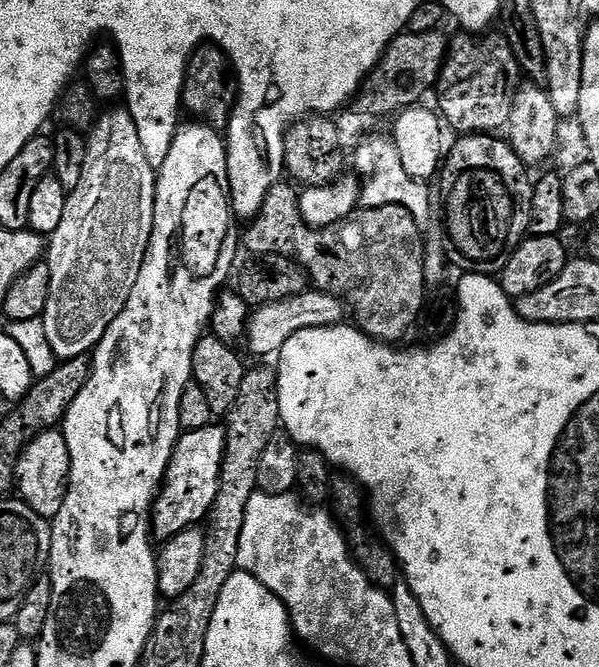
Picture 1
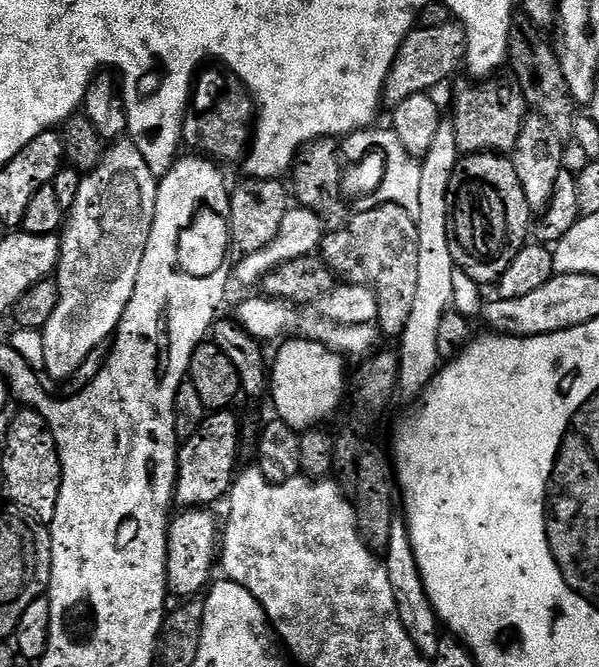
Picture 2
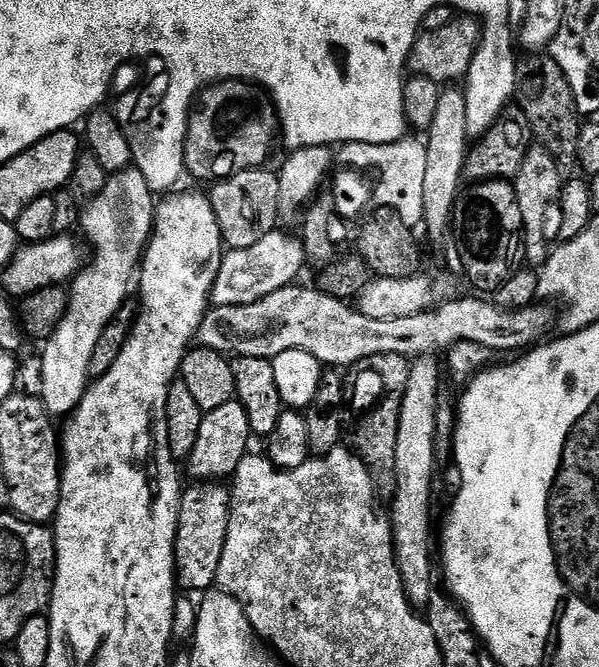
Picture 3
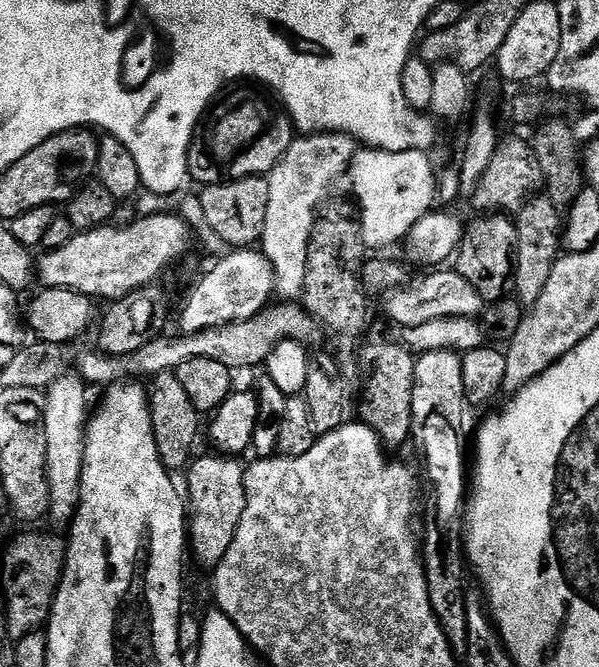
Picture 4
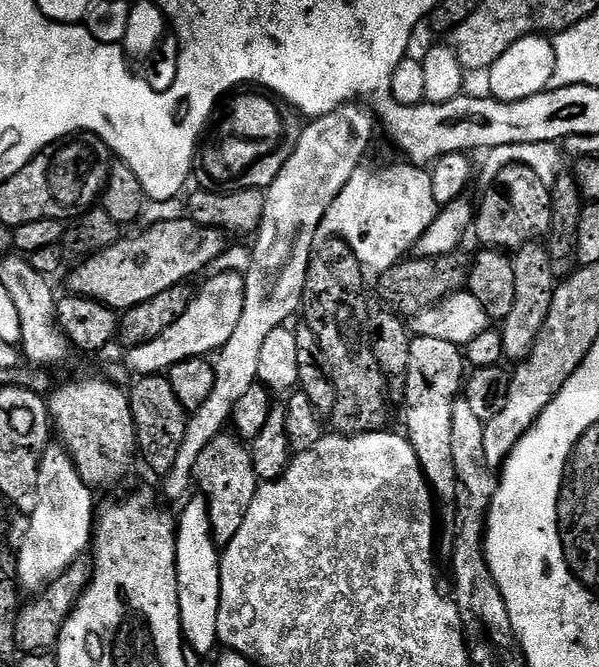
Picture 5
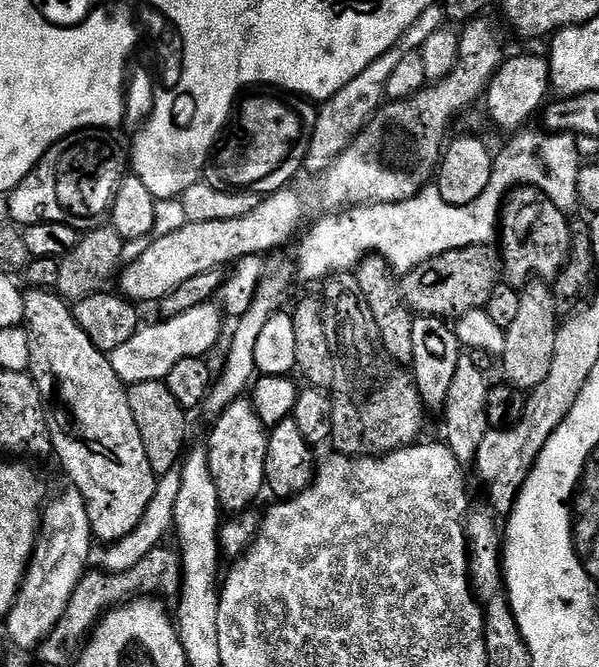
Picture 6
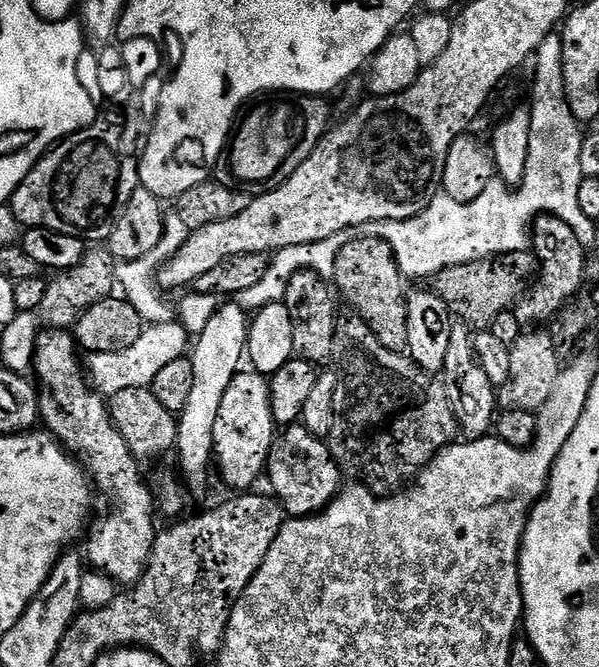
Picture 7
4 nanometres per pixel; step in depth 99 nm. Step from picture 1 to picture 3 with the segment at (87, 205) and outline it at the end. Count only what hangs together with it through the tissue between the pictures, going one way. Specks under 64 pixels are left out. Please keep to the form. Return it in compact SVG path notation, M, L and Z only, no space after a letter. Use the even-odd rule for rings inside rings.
M135 166L114 172L109 175L106 186L98 195L87 201L80 217L79 227L84 228L83 239L92 243L92 256L90 252L90 263L81 267L70 284L70 295L68 298L68 309L62 318L62 322L54 330L49 340L43 341L44 353L40 356L40 389L39 395L44 401L44 408L48 415L53 418L67 418L75 412L77 406L82 402L84 393L90 387L90 358L94 354L94 346L98 346L98 338L102 330L110 326L114 314L118 312L123 304L129 303L128 291L133 291L134 281L138 276L138 269L144 258L144 250L148 241L152 239L152 226L157 201L154 199L152 187L146 182L146 178Z

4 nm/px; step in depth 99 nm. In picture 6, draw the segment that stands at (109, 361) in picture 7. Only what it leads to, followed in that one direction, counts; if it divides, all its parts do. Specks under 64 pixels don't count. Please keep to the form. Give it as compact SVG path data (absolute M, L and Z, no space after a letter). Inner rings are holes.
M209 302L194 310L186 310L186 314L161 319L161 324L137 328L130 342L125 342L123 346L118 346L118 350L110 353L114 374L125 386L151 380L167 381L171 368L177 362L182 362L182 358L209 355L208 351L220 340L220 318L221 309Z

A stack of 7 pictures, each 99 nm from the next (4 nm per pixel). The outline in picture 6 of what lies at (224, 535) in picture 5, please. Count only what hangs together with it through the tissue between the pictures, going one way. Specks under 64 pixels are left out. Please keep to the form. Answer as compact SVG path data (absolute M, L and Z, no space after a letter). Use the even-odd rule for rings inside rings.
M248 398L235 400L226 406L226 410L215 417L213 424L216 425L206 443L210 474L214 478L214 486L218 486L221 509L228 514L239 514L251 509L260 491L265 491L264 471L269 433Z

